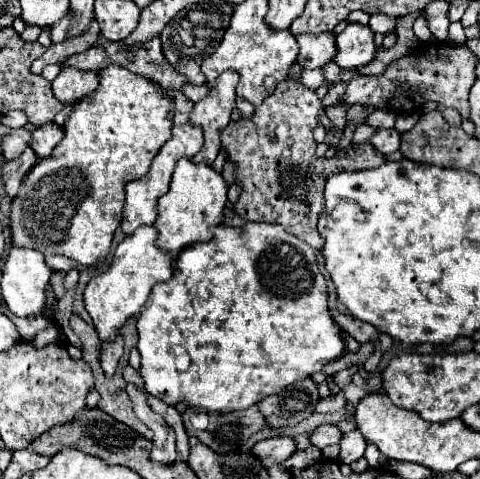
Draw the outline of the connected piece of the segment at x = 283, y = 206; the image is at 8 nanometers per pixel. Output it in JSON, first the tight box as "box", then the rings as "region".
{"box":[223,62,387,250],"region":[[[295,62],[277,90],[255,108],[253,118],[229,122],[227,130],[223,130],[223,148],[229,152],[229,160],[237,164],[237,180],[243,186],[239,202],[235,204],[237,214],[247,222],[279,224],[299,240],[321,250],[323,238],[317,232],[317,220],[325,206],[323,190],[327,176],[341,170],[377,168],[385,164],[387,158],[377,152],[371,142],[349,146],[331,158],[319,158],[313,128],[319,124],[323,102],[315,90],[299,82],[301,72],[301,64]]]}

